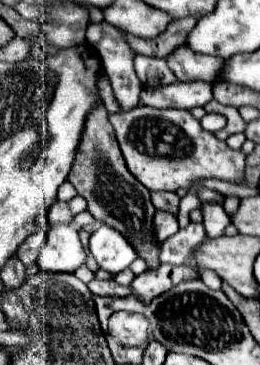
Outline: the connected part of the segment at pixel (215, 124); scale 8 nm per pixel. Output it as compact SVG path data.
M207 113L203 119L201 119L201 125L205 131L209 133L215 133L215 131L221 131L225 125L227 125L227 119L223 115L217 115L217 113Z

